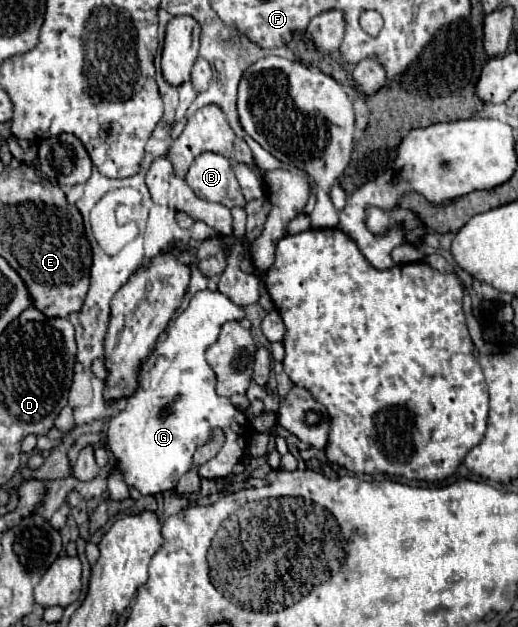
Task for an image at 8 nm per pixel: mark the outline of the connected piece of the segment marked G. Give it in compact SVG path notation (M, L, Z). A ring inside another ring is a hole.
M200 290L192 296L188 308L168 326L164 338L158 340L158 344L152 350L150 364L142 366L138 376L138 388L134 396L126 398L126 406L108 422L106 430L106 444L108 450L114 456L114 464L118 472L122 474L128 488L136 488L140 494L160 494L176 488L180 476L184 476L192 466L192 456L198 446L206 444L212 436L212 428L222 428L226 434L226 442L222 450L208 460L204 466L200 466L200 478L226 478L232 474L232 468L244 458L246 452L246 438L250 434L250 422L242 410L232 406L230 398L222 398L216 394L216 376L212 368L206 364L204 352L210 344L216 342L220 328L228 320L242 320L246 316L244 306L234 304L228 296L210 290Z

